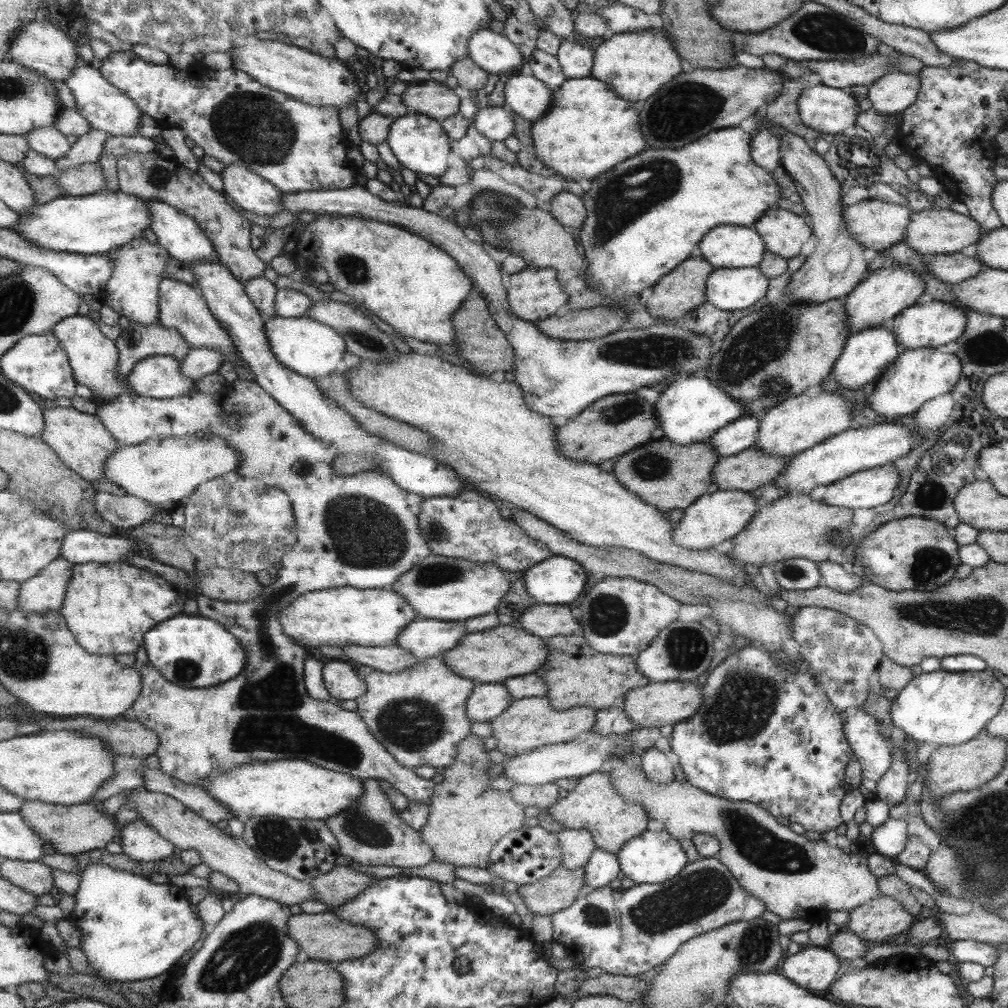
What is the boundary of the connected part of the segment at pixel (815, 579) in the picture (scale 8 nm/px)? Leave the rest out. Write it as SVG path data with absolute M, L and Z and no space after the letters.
M789 558L770 568L777 584L784 590L809 590L821 584L818 564L806 558Z

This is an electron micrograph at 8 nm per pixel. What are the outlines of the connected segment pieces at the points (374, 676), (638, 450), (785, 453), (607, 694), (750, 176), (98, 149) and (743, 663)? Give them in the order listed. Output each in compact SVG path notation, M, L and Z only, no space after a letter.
M441 654L432 656L398 673L384 673L369 666L355 667L357 675L366 683L365 694L354 699L358 713L367 724L370 732L392 753L400 765L413 769L416 766L448 767L458 756L458 744L470 734L472 722L466 715L466 700L475 682L460 677L442 661Z
M656 436L619 457L611 472L627 491L635 493L642 501L654 505L664 514L677 515L709 488L718 458L718 453L707 442L672 444L670 440Z
M819 392L815 398L805 394L783 400L759 420L754 448L768 456L789 459L815 447L826 438L848 430L851 422L851 404L833 392Z
M551 636L545 638L545 643L549 652L546 662L533 673L547 685L545 699L559 711L573 706L591 707L598 711L609 708L614 703L621 705L628 691L650 683L638 671L634 658L597 652L584 636Z
M735 126L733 128L722 128L717 131L708 132L700 136L695 142L686 144L681 148L667 150L643 150L639 156L631 156L630 159L623 160L623 164L617 164L611 167L609 171L599 175L591 181L591 188L583 193L582 203L586 207L586 218L579 228L579 250L583 251L583 259L587 260L587 270L583 276L585 288L591 291L601 291L603 295L611 297L613 301L619 302L619 299L627 298L627 295L637 295L643 288L654 286L659 282L663 275L670 273L696 252L698 243L706 232L719 225L735 225L740 227L753 227L759 216L767 211L767 208L774 206L778 202L780 189L773 181L771 174L766 169L756 165L750 157L751 137L742 129Z
M93 130L85 136L80 136L72 144L71 150L66 154L65 159L56 161L57 168L61 170L69 170L73 166L81 166L81 164L89 162L99 162L103 148L111 135L103 130Z
M747 644L725 657L701 687L701 706L689 719L672 725L670 734L670 750L677 755L685 780L711 796L760 805L771 816L797 822L805 830L835 830L841 824L839 802L847 794L843 772L852 751L843 738L839 713L823 686L809 672L791 673L778 666L771 652Z

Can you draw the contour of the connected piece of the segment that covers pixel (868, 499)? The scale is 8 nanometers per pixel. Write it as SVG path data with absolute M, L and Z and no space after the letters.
M891 465L869 468L826 486L819 500L834 507L875 508L891 500L897 490L899 474Z

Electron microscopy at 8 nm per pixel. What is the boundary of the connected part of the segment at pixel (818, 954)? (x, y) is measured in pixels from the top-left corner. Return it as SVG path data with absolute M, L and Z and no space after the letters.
M804 946L792 955L787 954L778 971L799 985L799 988L812 992L813 990L827 990L829 984L835 980L837 970L841 970L839 962L831 951Z

